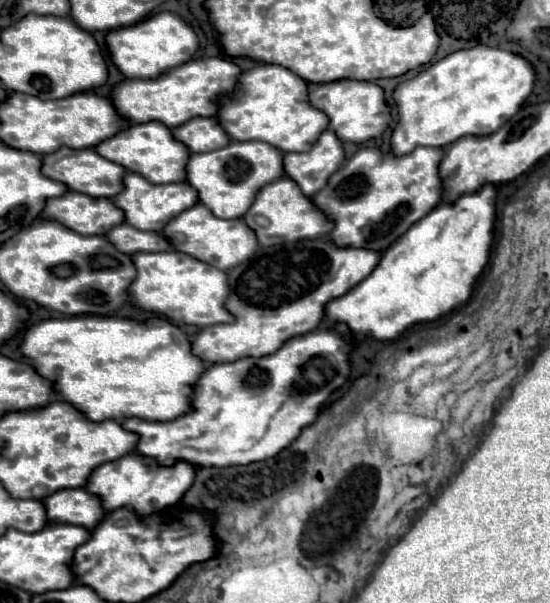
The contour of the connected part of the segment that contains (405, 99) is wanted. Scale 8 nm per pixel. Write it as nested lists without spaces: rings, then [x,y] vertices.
[[[472,47],[456,51],[438,63],[430,65],[428,69],[420,71],[414,79],[408,79],[400,83],[394,91],[394,101],[398,107],[398,123],[390,137],[390,153],[396,157],[412,153],[418,145],[424,147],[446,147],[454,141],[458,141],[464,135],[484,137],[500,129],[524,103],[524,99],[532,93],[534,87],[534,69],[530,63],[510,51],[492,49],[492,47]]]

